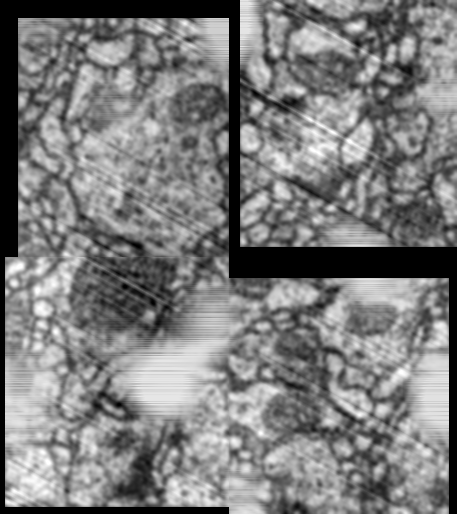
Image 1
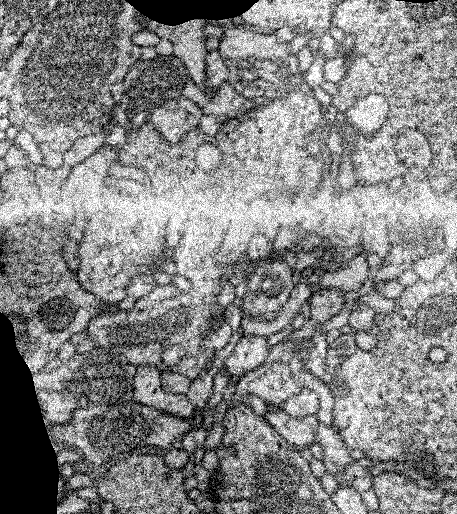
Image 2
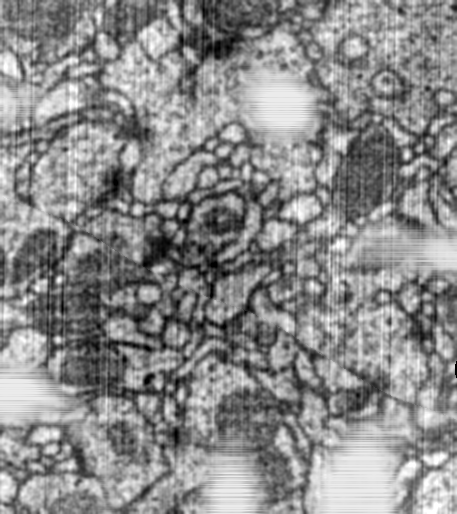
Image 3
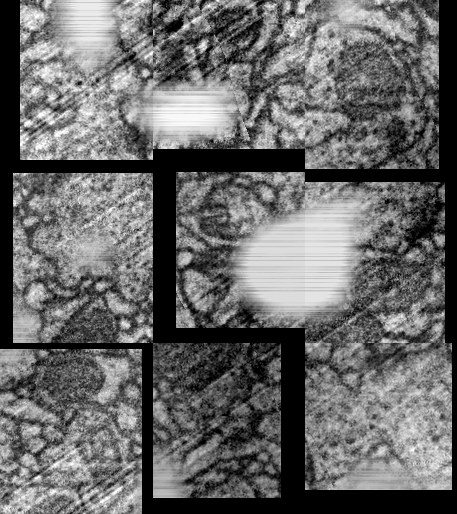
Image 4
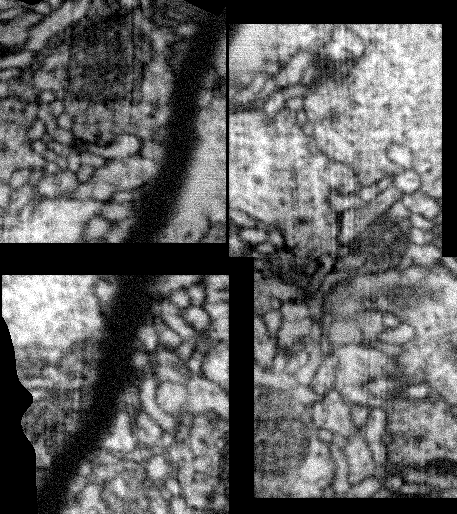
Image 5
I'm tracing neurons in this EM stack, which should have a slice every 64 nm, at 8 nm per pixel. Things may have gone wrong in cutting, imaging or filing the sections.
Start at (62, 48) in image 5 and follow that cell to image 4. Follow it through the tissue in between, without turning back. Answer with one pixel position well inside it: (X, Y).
(195, 355)

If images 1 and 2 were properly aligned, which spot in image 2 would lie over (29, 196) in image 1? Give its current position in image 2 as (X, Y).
(290, 439)

